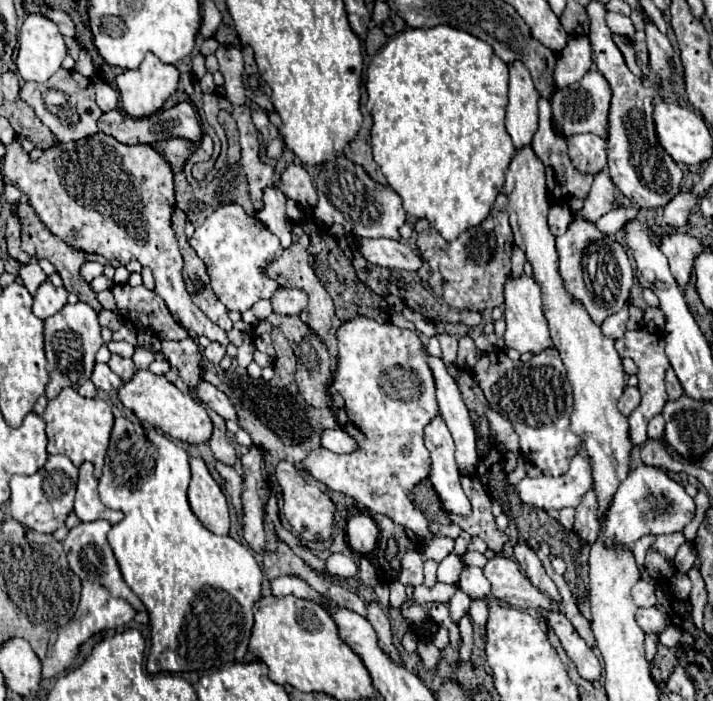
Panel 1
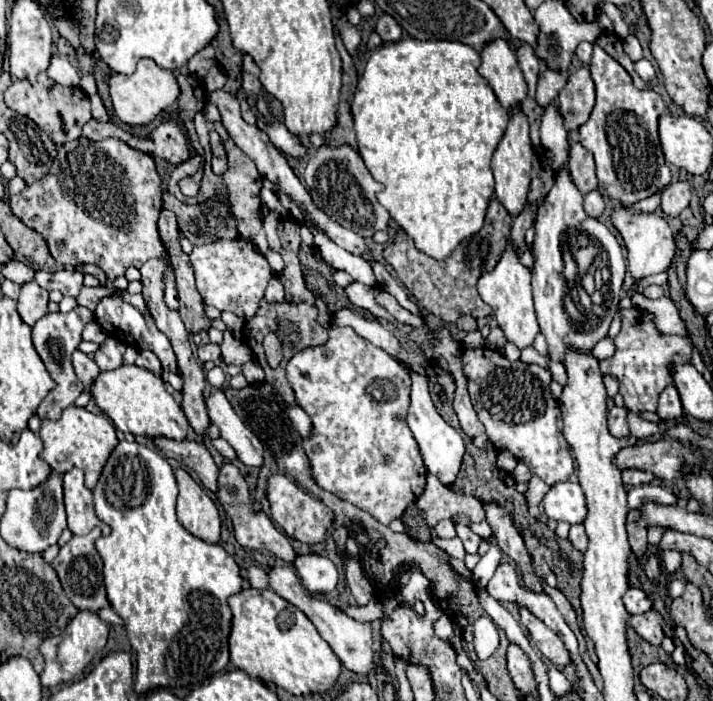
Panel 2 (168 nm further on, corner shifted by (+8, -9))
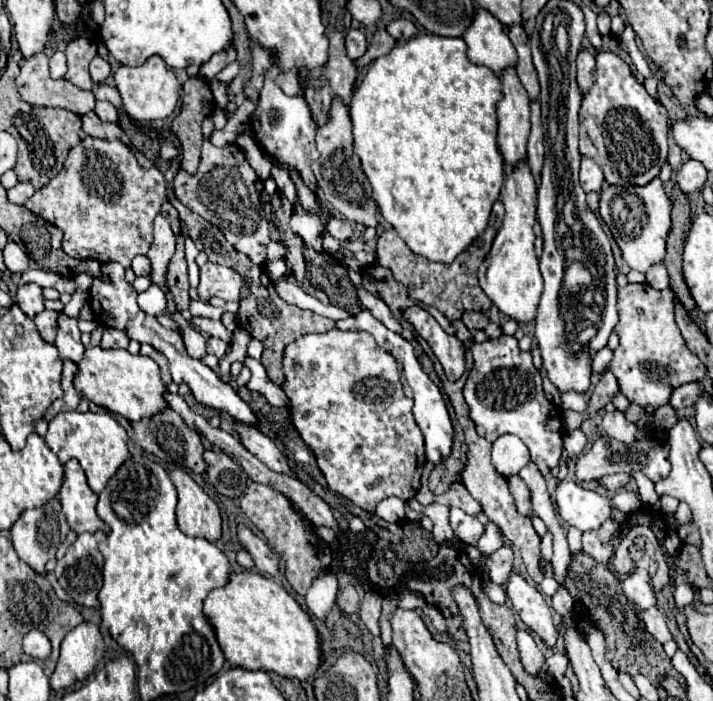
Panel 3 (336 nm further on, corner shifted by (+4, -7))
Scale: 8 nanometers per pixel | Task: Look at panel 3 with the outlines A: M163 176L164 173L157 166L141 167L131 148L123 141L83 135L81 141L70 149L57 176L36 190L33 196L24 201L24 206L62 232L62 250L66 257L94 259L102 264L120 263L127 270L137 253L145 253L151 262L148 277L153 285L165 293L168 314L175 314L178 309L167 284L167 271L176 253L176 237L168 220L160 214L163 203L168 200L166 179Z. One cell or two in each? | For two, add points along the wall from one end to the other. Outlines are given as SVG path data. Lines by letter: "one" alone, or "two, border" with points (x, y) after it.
A: two, border (160, 214), (153, 220), (152, 239), (145, 253)

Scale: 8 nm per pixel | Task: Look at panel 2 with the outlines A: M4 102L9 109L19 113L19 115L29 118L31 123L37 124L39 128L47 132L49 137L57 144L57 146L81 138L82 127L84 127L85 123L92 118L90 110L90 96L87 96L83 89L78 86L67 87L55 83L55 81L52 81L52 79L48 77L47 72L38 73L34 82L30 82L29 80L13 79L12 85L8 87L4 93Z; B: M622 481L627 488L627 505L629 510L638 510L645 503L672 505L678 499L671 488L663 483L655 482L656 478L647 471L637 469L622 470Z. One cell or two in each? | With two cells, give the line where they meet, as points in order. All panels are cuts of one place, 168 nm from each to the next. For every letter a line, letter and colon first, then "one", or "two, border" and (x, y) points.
A: one
B: two, border (655, 482), (643, 483), (627, 489)

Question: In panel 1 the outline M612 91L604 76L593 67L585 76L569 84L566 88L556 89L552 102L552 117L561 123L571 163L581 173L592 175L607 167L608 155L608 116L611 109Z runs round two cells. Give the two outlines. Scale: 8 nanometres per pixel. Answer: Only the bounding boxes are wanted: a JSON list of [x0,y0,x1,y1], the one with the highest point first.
[[552,67,612,140],[565,133,607,177]]

